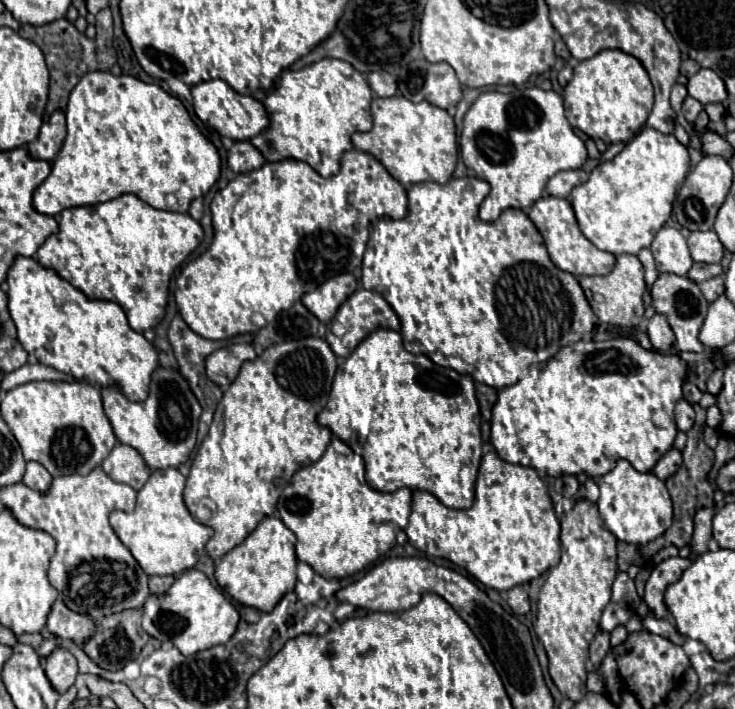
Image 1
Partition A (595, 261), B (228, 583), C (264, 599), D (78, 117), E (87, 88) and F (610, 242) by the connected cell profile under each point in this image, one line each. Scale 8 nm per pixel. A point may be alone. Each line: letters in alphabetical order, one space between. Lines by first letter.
A
B C
D E
F

